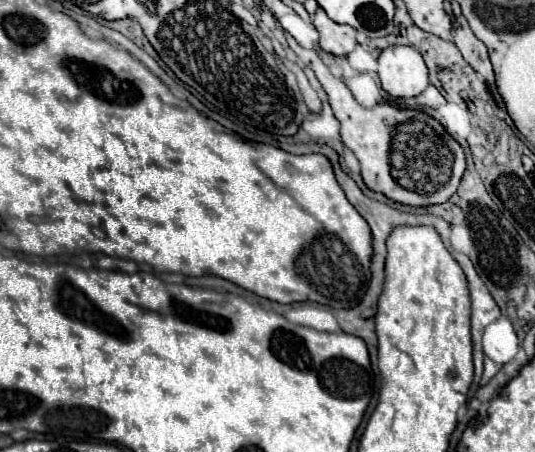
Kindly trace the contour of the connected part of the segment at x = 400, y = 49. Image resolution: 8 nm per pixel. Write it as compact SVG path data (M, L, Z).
M407 45L385 47L379 55L381 87L393 97L415 97L429 85L421 53Z

